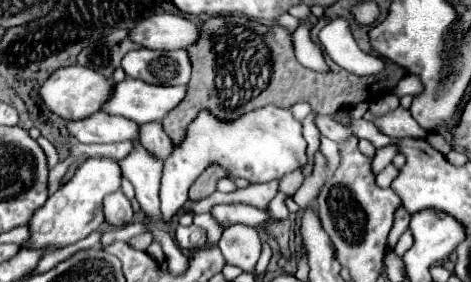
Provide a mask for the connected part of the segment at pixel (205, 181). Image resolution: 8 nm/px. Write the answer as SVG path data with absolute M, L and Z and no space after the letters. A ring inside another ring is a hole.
M210 164L206 168L206 172L192 184L192 188L190 188L190 200L198 202L198 200L204 200L204 198L212 196L216 192L218 178L228 178L228 172L224 168L220 168L218 164Z

